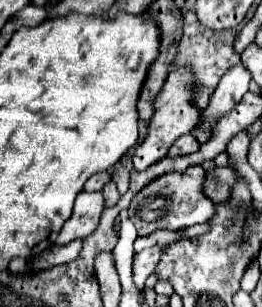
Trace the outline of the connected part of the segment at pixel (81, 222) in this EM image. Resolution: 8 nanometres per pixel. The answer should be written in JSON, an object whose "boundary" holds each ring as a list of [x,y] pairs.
{"boundary":[[[99,191],[79,193],[75,199],[73,213],[65,221],[55,243],[63,245],[63,243],[69,243],[77,237],[87,237],[89,233],[93,233],[93,229],[97,229],[97,225],[99,225],[99,217],[101,217],[103,209],[105,209],[103,193],[99,193]]]}

